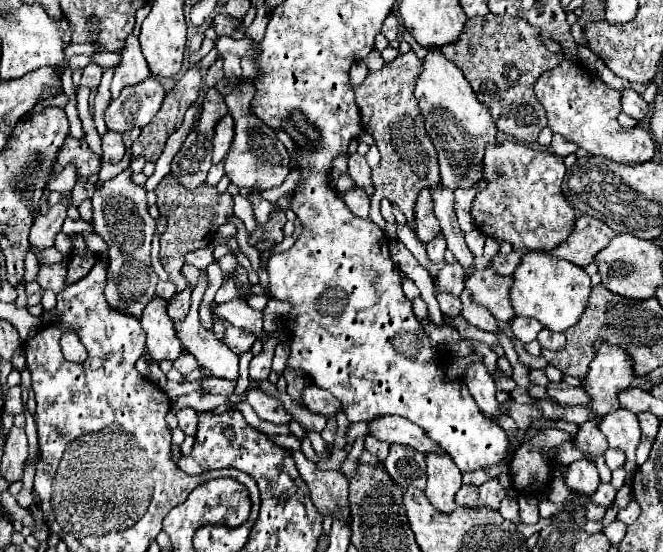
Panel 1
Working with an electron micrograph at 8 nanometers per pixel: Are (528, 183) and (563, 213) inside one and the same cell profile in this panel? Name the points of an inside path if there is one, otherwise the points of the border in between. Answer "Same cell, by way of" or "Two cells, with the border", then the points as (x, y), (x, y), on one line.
Same cell, by way of (530, 188), (548, 198), (561, 208)

